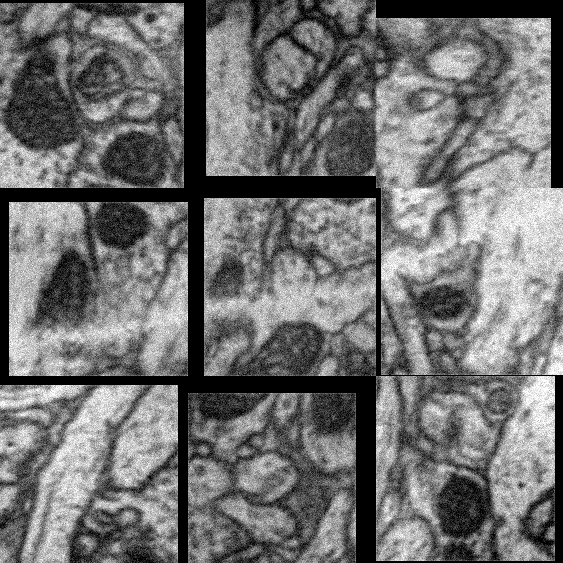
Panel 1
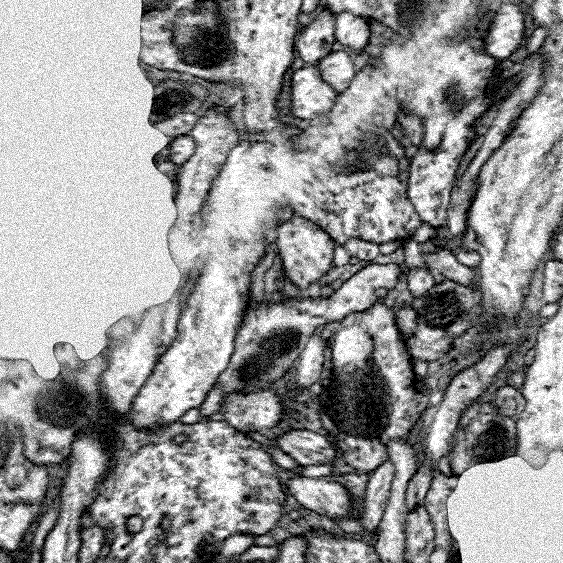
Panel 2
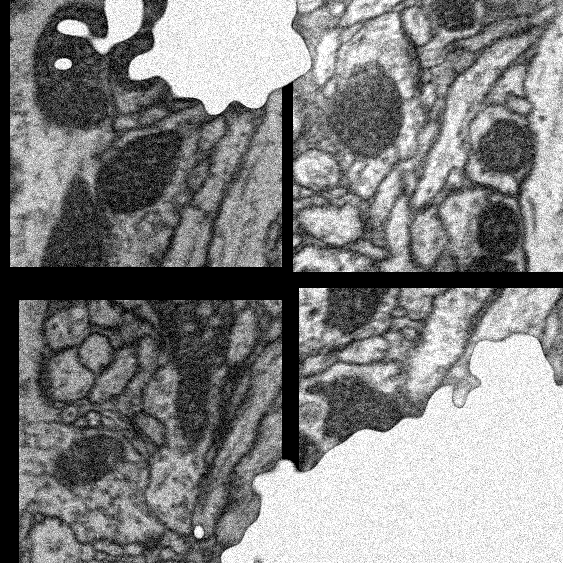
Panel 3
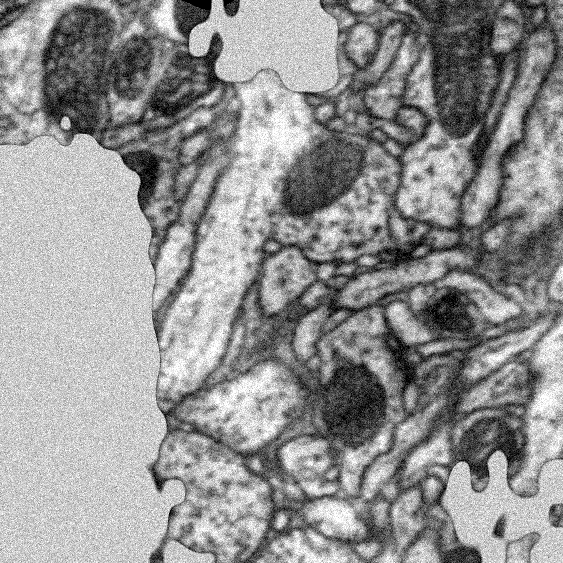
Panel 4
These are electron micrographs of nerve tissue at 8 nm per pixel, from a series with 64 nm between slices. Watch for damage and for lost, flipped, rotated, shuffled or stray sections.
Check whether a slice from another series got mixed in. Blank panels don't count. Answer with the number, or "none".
none

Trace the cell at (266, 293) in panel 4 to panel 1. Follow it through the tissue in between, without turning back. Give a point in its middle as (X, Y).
(292, 275)

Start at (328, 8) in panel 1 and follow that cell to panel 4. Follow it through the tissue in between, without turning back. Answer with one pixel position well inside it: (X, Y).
(359, 2)

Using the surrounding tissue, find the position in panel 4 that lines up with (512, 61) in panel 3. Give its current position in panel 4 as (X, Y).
(504, 364)

